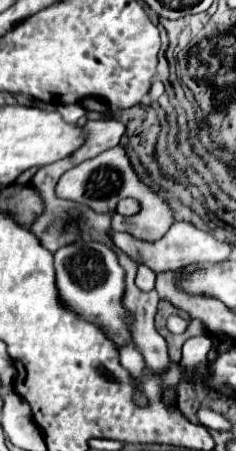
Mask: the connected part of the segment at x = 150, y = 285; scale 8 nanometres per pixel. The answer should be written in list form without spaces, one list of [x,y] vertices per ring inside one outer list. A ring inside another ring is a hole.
[[[139,264],[139,272],[137,272],[137,278],[135,278],[135,284],[143,290],[143,292],[149,292],[149,290],[153,290],[155,288],[155,272],[153,270],[149,270],[147,266],[143,266],[143,264]]]

